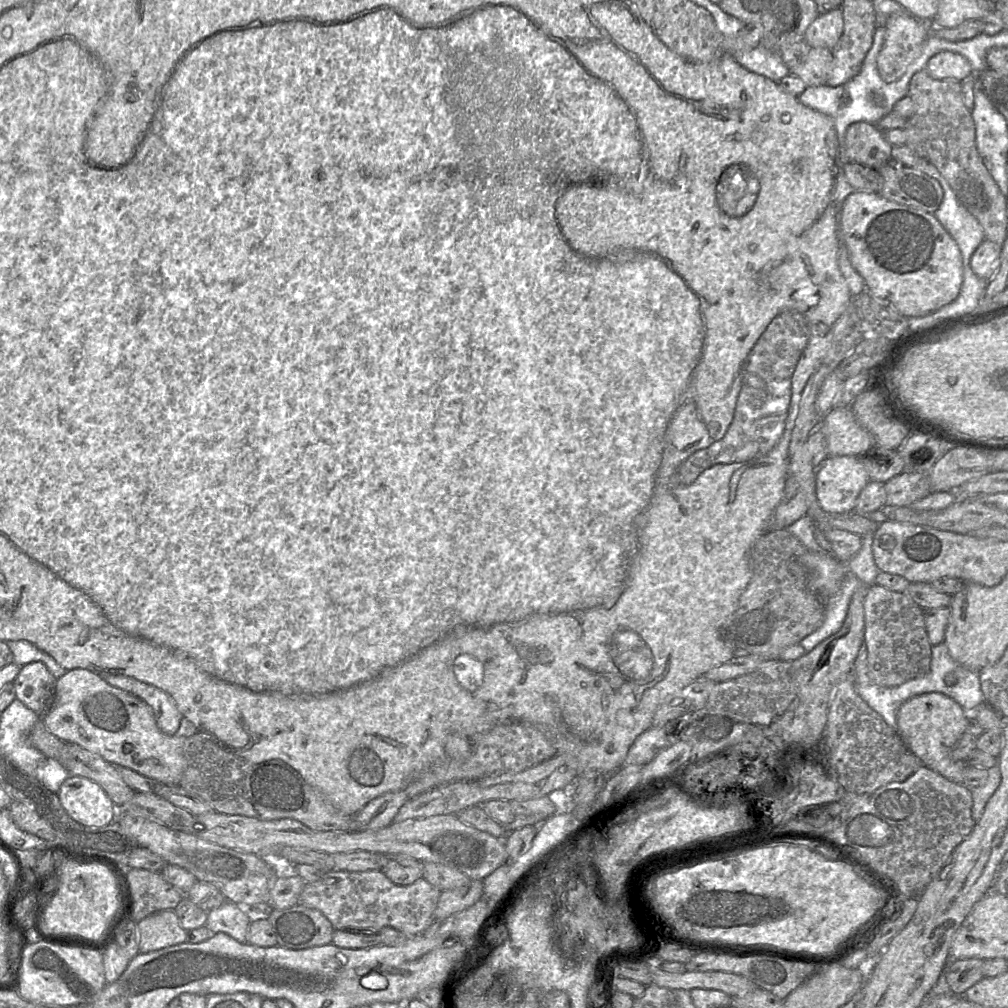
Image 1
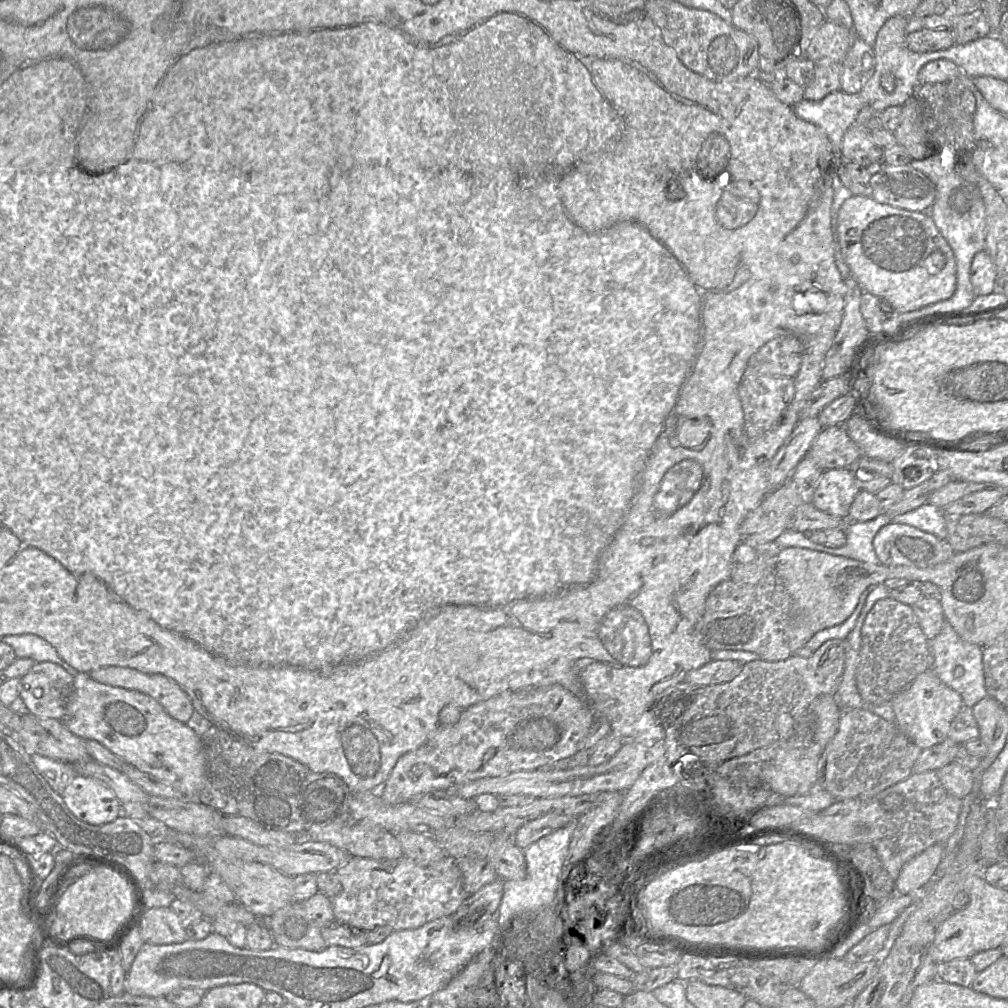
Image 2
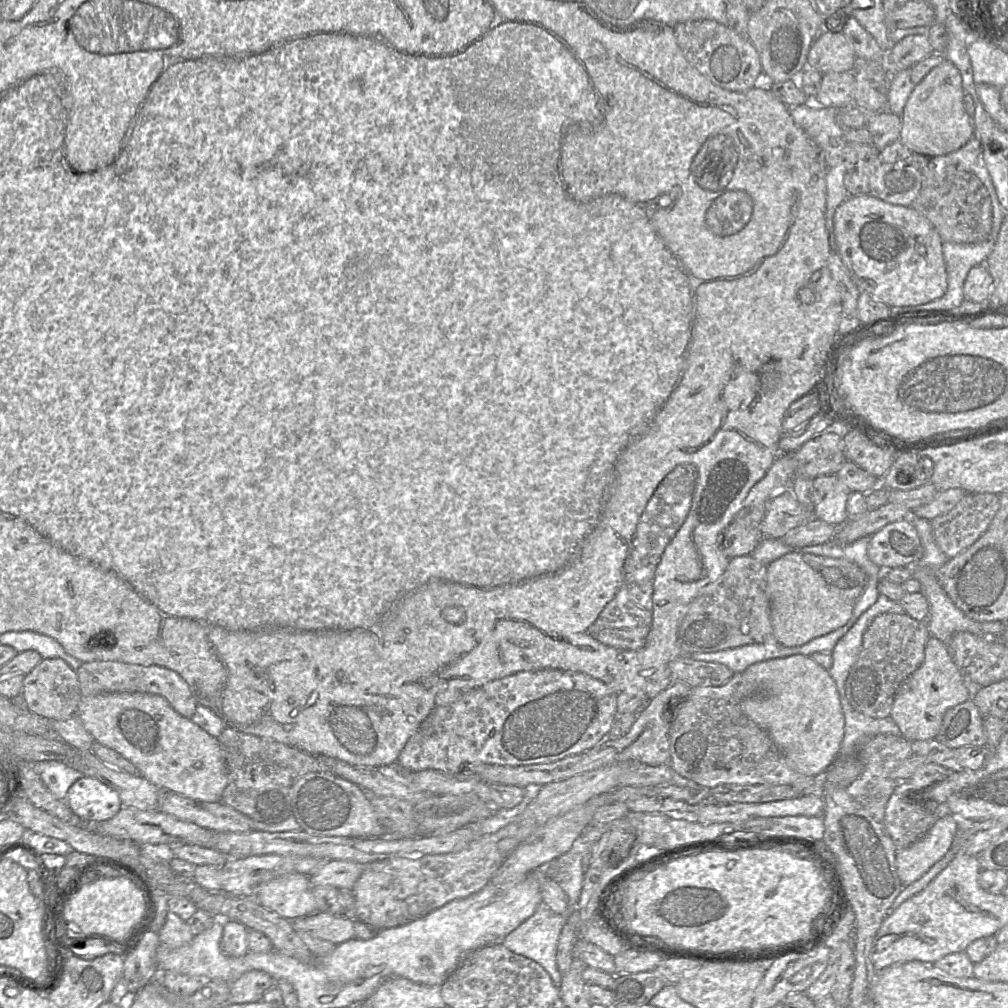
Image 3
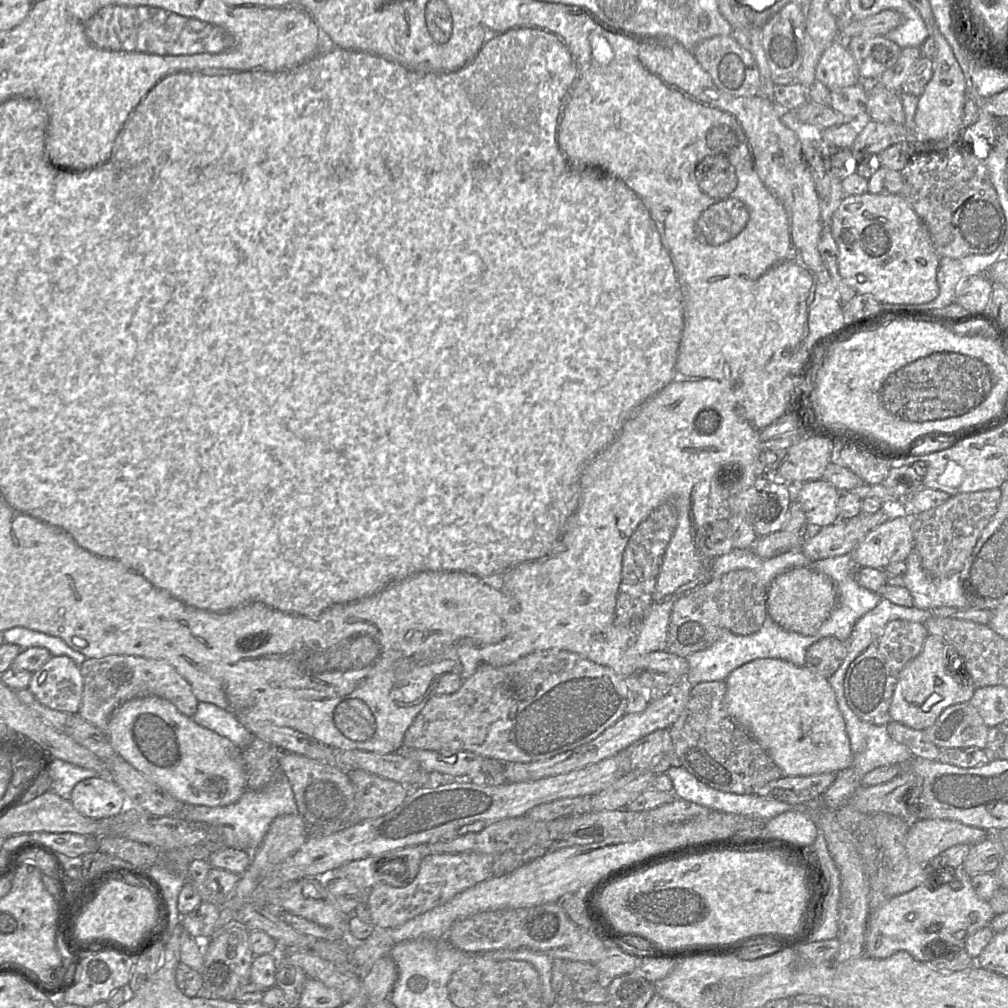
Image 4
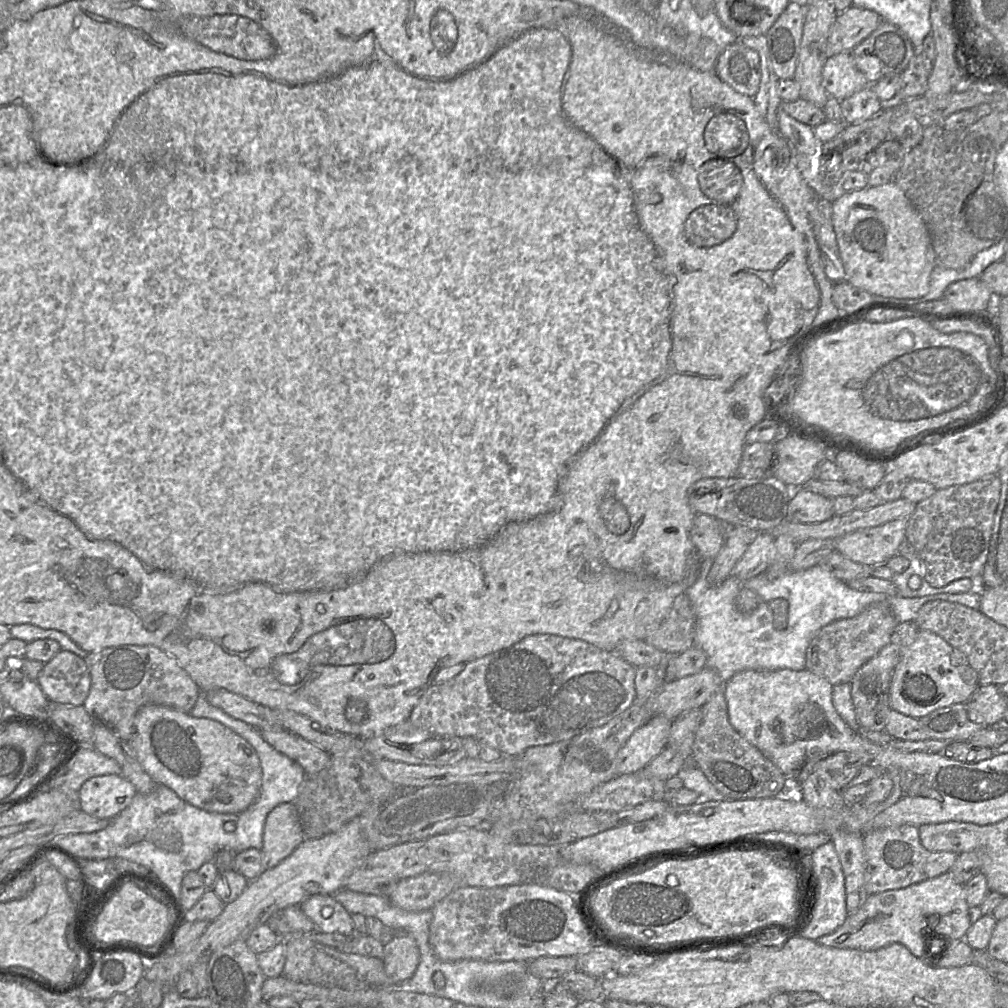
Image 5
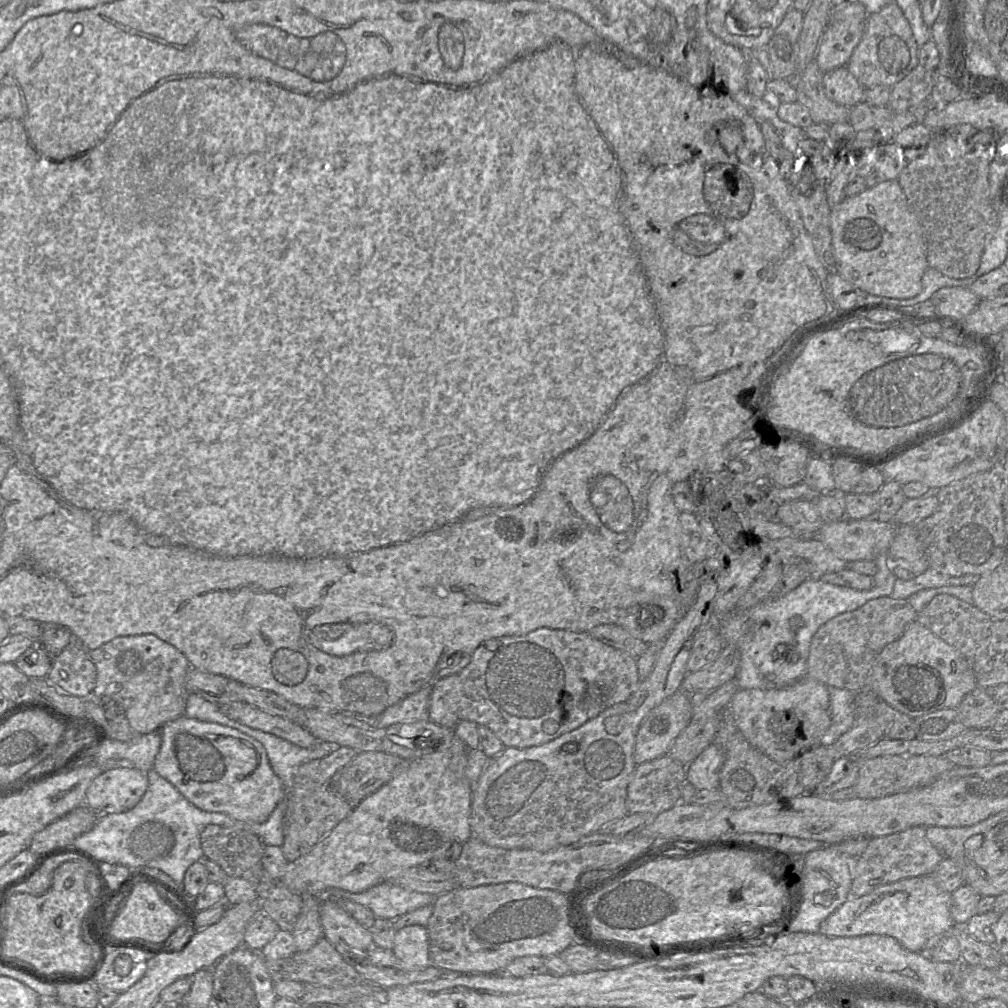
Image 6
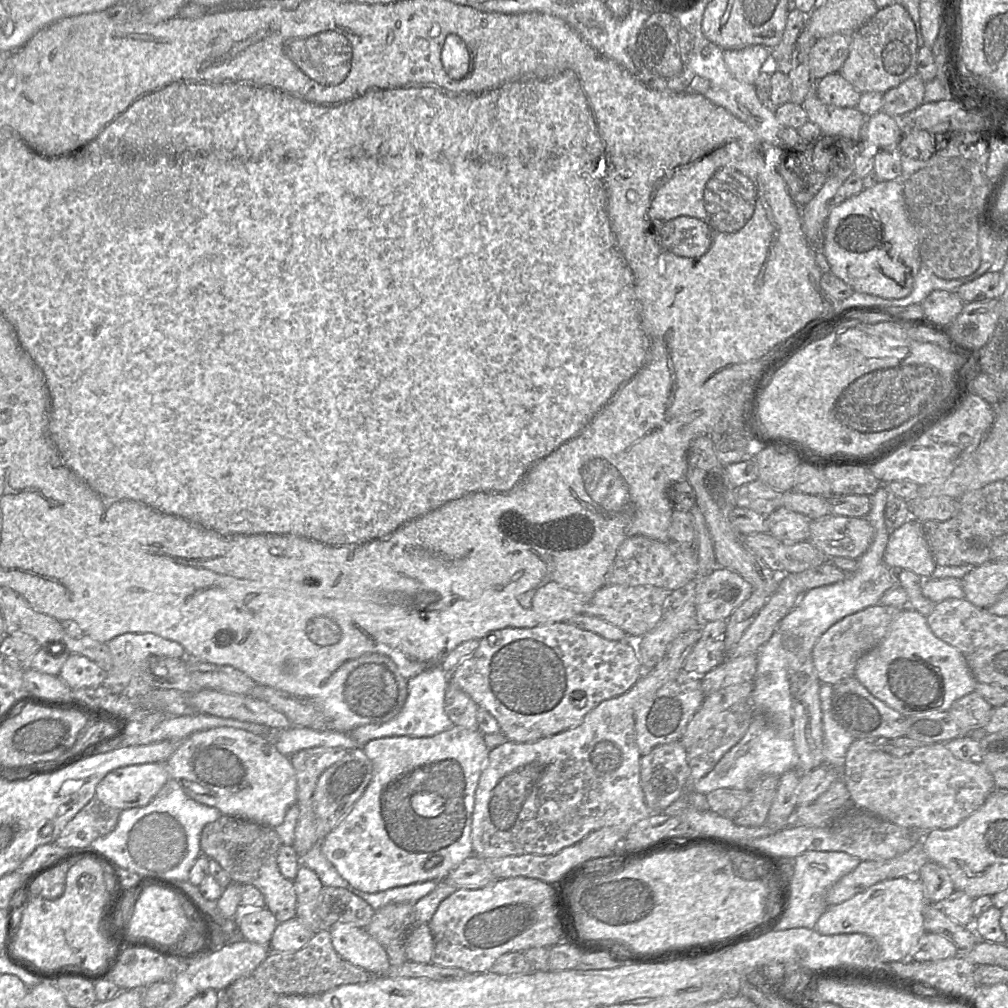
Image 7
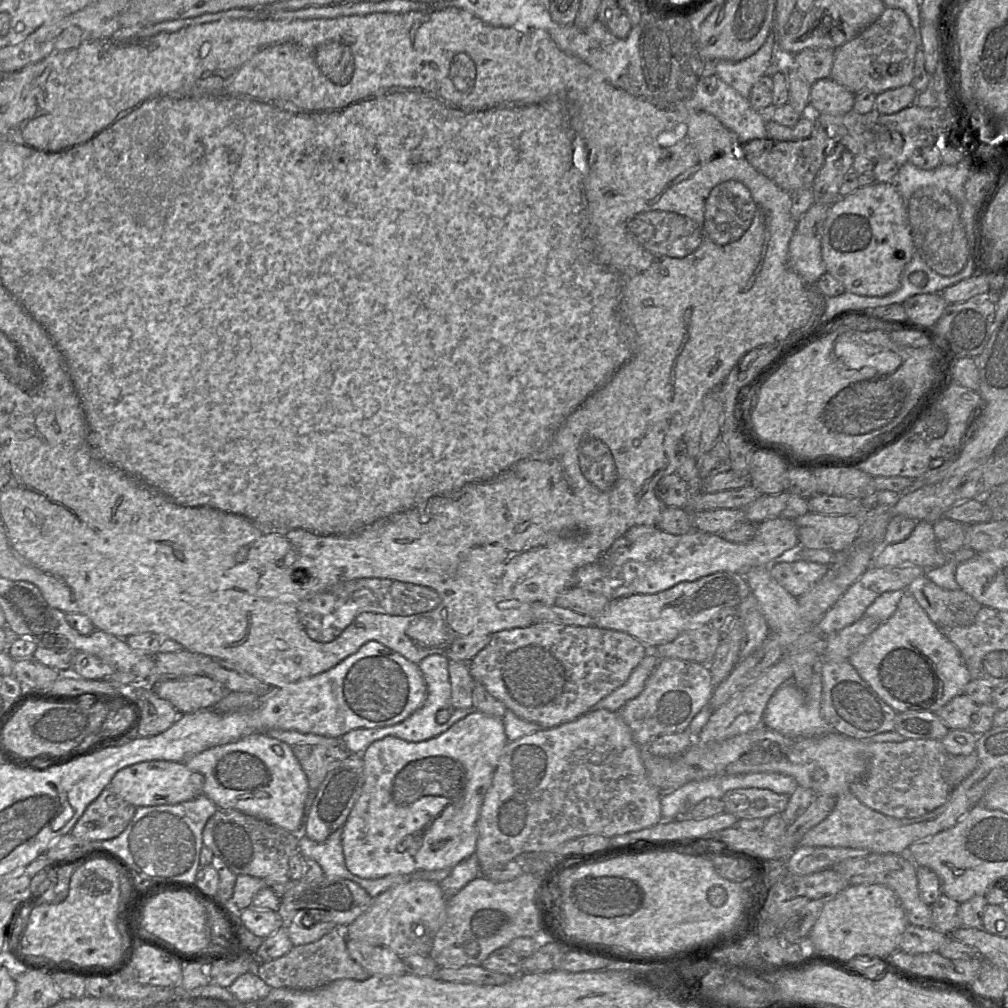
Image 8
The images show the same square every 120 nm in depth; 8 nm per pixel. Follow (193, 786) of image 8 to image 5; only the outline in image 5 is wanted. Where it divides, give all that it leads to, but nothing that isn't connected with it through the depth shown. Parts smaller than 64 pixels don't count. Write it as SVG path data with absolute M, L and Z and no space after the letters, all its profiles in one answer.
M121 775L96 776L82 785L78 806L90 816L111 820L131 804L136 794L135 786Z

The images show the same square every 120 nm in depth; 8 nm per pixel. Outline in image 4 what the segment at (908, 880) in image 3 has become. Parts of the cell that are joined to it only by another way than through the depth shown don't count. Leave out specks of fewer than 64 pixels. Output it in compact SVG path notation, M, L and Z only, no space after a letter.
M918 819L910 823L906 840L909 859L926 862L957 844L974 845L993 832L952 819Z

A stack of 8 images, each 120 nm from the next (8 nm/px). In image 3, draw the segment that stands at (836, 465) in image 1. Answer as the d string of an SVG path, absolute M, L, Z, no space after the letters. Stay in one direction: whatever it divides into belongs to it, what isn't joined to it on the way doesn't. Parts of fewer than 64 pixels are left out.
M836 474L819 476L812 480L812 517L830 525L841 526L848 519L846 510L849 488Z

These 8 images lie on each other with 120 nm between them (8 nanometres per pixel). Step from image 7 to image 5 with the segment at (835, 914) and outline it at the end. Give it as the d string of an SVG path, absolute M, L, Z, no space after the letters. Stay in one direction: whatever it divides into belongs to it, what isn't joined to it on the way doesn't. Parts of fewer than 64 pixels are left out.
M948 871L947 873L941 874L935 878L927 879L922 882L909 885L905 888L887 890L884 892L869 895L865 903L855 913L851 913L847 915L846 920L840 927L838 927L835 931L833 931L830 934L819 937L816 941L819 944L828 946L828 947L859 949L862 951L877 950L886 945L897 942L897 943L903 944L914 956L921 958L921 959L925 959L925 956L926 956L925 946L926 945L930 945L930 944L938 945L938 948L941 945L941 949L943 950L945 949L945 943L947 943L948 941L956 940L956 939L965 939L966 932L970 928L972 921L974 919L974 913L976 912L972 911L967 905L964 885L959 884L954 879L952 873Z

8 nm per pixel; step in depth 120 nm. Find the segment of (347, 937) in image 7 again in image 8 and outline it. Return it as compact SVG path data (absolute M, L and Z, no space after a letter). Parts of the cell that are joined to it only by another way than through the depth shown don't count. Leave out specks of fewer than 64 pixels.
M347 939L347 950L370 975L398 977L406 974L402 958L388 948Z

